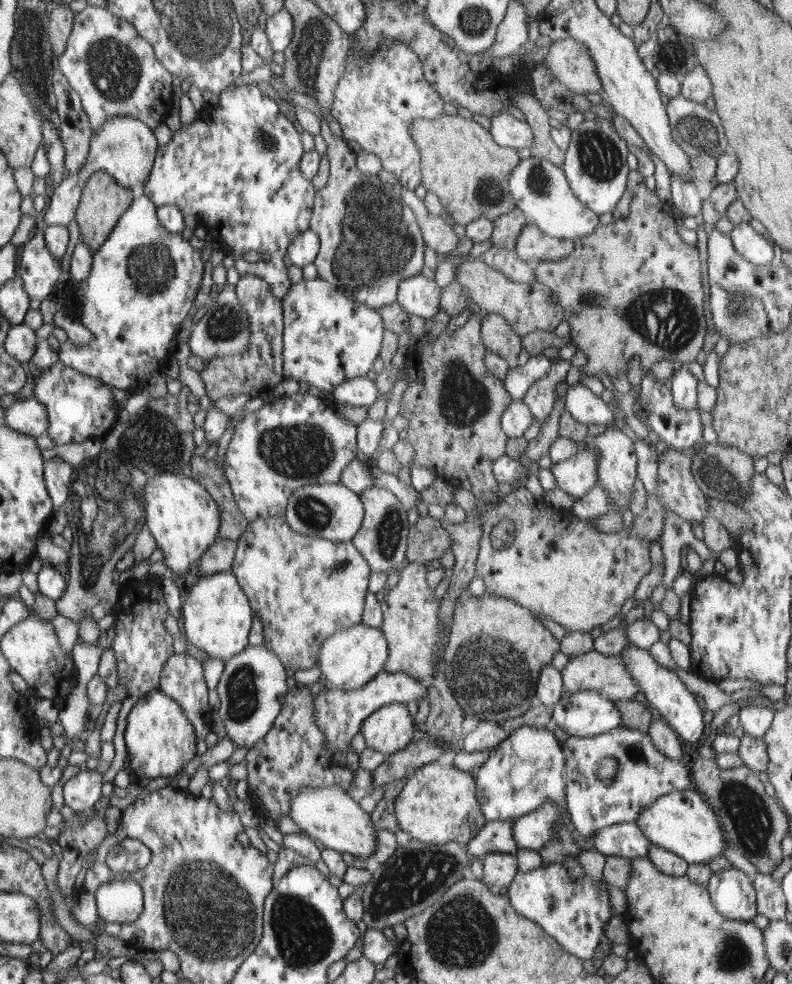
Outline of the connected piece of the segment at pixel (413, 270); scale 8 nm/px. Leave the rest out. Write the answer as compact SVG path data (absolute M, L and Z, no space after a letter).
M290 89L290 98L318 116L321 124L322 136L328 144L329 179L326 185L318 190L317 200L314 201L313 220L309 222L309 229L320 239L320 250L314 260L318 270L318 277L333 283L342 292L348 292L353 298L366 302L373 309L380 309L386 304L397 301L398 289L406 278L422 275L426 270L426 246L422 230L418 226L412 209L403 201L398 184L383 182L382 178L371 174L362 174L357 167L356 154L352 152L347 140L334 135L328 128L328 121L322 112L315 96Z

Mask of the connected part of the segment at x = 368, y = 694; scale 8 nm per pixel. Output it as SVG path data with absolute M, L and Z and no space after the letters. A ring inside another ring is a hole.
M380 672L368 684L356 690L345 691L338 687L329 686L316 697L315 722L326 735L326 749L348 750L348 744L355 735L361 732L361 726L366 718L376 713L381 706L390 703L405 703L414 700L419 702L422 696L427 697L426 683L406 673Z

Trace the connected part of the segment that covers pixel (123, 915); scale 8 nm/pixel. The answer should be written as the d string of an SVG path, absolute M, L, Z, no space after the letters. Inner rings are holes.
M134 879L103 883L98 910L106 922L133 922L143 911L143 891Z

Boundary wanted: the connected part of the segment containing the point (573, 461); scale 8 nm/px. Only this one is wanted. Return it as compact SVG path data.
M587 443L585 450L568 460L551 466L556 486L576 500L582 498L597 482L597 462L593 446Z

